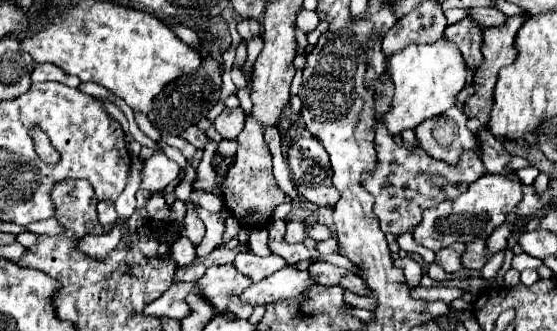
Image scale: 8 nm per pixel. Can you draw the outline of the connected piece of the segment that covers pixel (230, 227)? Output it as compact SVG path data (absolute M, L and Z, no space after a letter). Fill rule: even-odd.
M230 216L225 221L225 233L223 234L224 243L231 241L236 235L238 235L241 229L241 224L239 221Z

